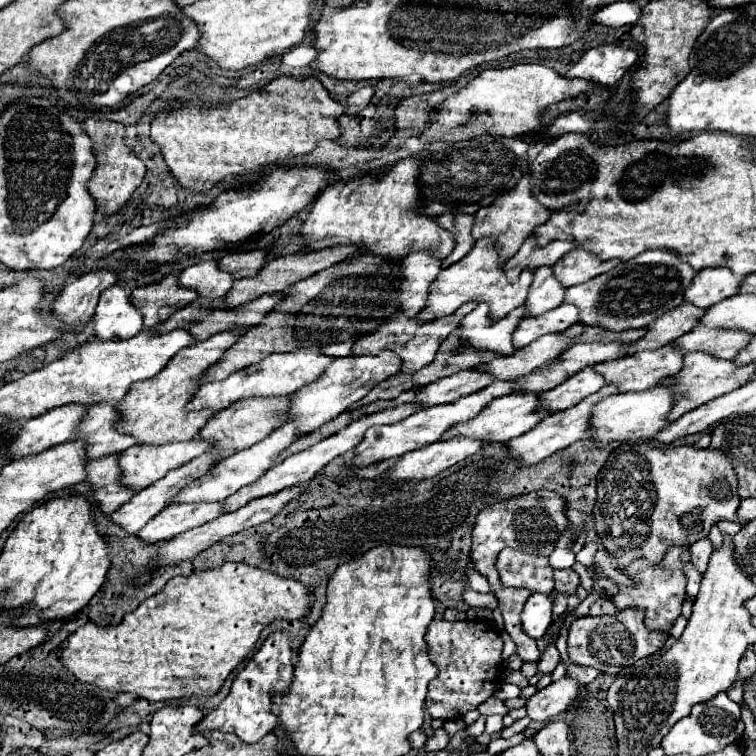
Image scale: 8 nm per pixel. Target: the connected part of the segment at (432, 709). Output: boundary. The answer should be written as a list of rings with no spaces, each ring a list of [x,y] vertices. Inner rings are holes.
[[[432,621],[426,633],[430,659],[438,667],[438,677],[428,685],[426,709],[432,717],[454,719],[474,711],[480,703],[492,697],[492,691],[502,679],[502,639],[500,633],[486,621]]]

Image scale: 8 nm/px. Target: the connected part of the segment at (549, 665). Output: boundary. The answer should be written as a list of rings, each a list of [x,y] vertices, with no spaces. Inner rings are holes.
[[[552,639],[552,641],[548,643],[548,647],[546,647],[546,651],[542,653],[542,659],[538,661],[538,673],[540,673],[540,675],[550,675],[550,673],[556,669],[558,661],[560,661],[560,653],[558,653],[556,643],[554,643],[554,639]]]

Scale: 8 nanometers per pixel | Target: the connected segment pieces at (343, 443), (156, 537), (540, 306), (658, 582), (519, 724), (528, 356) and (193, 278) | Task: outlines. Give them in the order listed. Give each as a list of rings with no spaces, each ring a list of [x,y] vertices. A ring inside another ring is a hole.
[[[404,403],[404,405],[398,405],[398,407],[394,407],[394,409],[386,409],[386,411],[382,411],[382,413],[374,413],[374,415],[360,417],[360,419],[352,421],[352,423],[346,425],[344,429],[340,429],[336,435],[322,439],[322,443],[316,443],[316,445],[310,447],[310,449],[304,449],[304,451],[300,451],[300,453],[290,455],[290,457],[288,457],[286,461],[282,461],[280,465],[270,467],[270,469],[264,473],[264,477],[260,477],[258,481],[250,483],[250,485],[242,487],[238,493],[226,497],[226,501],[224,501],[226,513],[240,509],[242,505],[250,503],[252,499],[266,497],[266,495],[274,495],[274,493],[280,493],[282,489],[290,489],[290,487],[294,487],[294,485],[298,485],[298,483],[310,481],[310,479],[312,479],[324,465],[328,465],[332,459],[336,459],[338,455],[344,455],[344,453],[348,453],[348,451],[352,451],[352,449],[358,445],[358,441],[362,441],[362,437],[364,437],[364,433],[366,433],[368,427],[372,427],[372,425],[390,425],[390,423],[398,423],[398,421],[410,417],[410,413],[414,413],[416,409],[418,409],[418,407],[416,407],[414,403]]]
[[[190,503],[190,505],[168,505],[152,517],[136,535],[144,543],[160,543],[168,541],[188,529],[204,525],[222,513],[222,503]]]
[[[540,267],[534,271],[534,281],[526,299],[526,315],[536,317],[558,305],[562,305],[566,289],[556,281],[552,267]]]
[[[670,547],[668,553],[664,555],[664,559],[650,567],[644,559],[636,559],[632,561],[626,569],[622,569],[630,579],[638,581],[638,585],[624,587],[620,585],[618,595],[612,597],[614,605],[618,609],[624,607],[636,607],[636,609],[644,609],[646,611],[646,627],[648,629],[656,629],[656,631],[670,631],[672,623],[676,617],[680,617],[680,607],[684,603],[684,595],[686,595],[686,577],[682,573],[684,563],[680,561],[680,553],[684,547]]]
[[[524,717],[524,719],[520,719],[520,721],[514,721],[514,725],[510,725],[508,729],[502,729],[502,733],[500,733],[500,737],[504,737],[504,739],[508,739],[508,737],[512,737],[512,735],[516,735],[516,733],[520,733],[520,731],[524,731],[526,727],[530,725],[530,719],[528,717]]]
[[[550,333],[550,335],[544,335],[536,341],[532,341],[524,349],[518,349],[510,357],[498,355],[490,363],[476,365],[476,369],[490,373],[498,381],[514,381],[516,377],[528,375],[534,369],[554,361],[554,357],[558,357],[570,345],[572,345],[572,339],[566,339],[562,333]]]
[[[206,261],[184,269],[178,275],[178,285],[194,289],[202,299],[222,299],[232,285],[232,275],[218,269],[216,261]]]

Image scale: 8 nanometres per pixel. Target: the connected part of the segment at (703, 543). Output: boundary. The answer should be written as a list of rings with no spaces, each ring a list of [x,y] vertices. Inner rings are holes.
[[[700,539],[690,547],[690,561],[694,563],[694,567],[698,569],[698,573],[706,573],[706,565],[708,559],[712,555],[712,543],[708,539]]]

